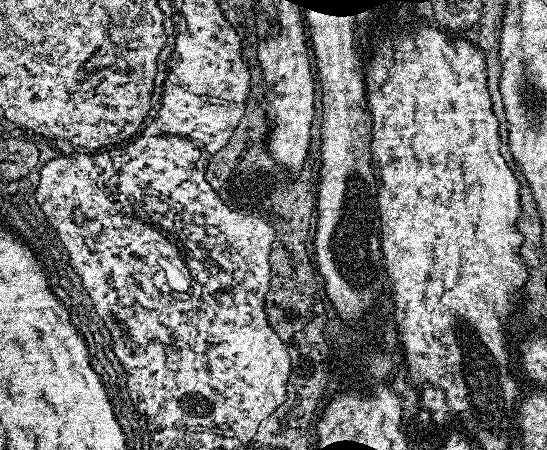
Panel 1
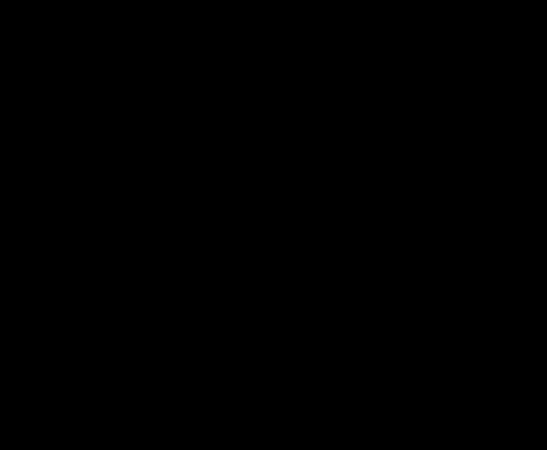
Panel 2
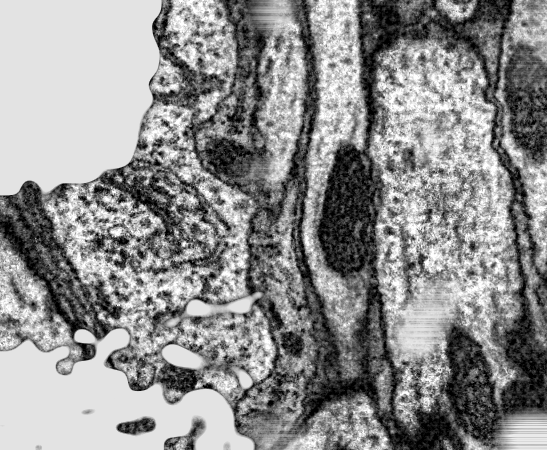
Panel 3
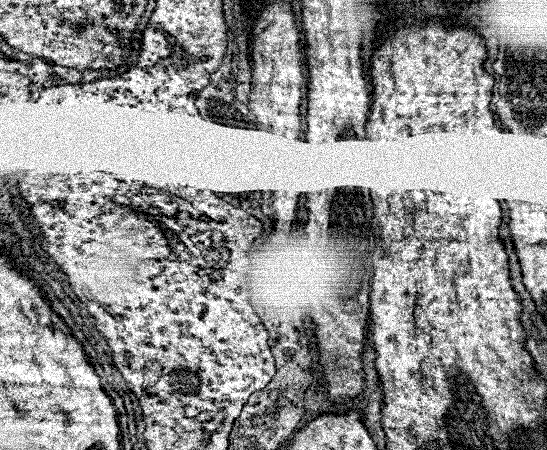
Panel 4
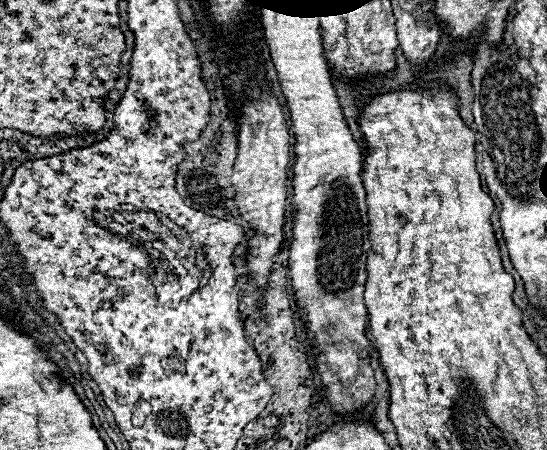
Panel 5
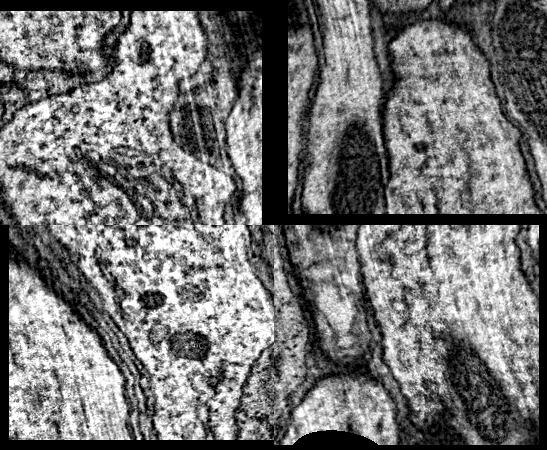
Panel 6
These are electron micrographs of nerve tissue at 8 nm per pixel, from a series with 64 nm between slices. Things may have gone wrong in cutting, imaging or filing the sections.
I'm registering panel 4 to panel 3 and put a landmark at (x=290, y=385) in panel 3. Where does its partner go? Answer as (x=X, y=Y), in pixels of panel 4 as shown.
(x=288, y=394)

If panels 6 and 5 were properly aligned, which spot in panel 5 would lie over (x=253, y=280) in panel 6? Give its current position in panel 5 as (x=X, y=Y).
(x=238, y=344)

